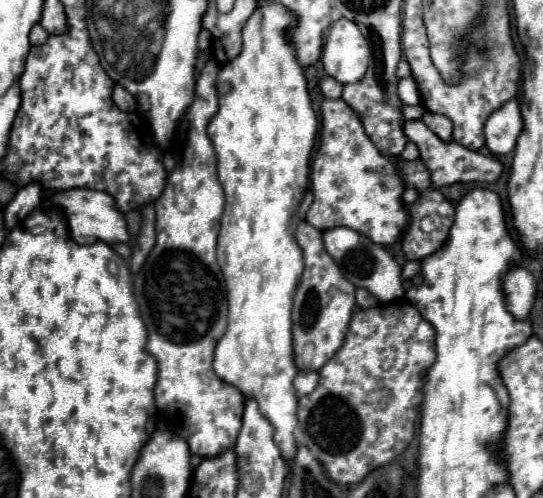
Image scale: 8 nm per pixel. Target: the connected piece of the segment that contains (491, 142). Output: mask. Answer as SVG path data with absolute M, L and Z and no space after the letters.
M510 100L502 108L492 112L490 118L486 120L484 134L486 134L488 150L496 156L512 152L520 130L522 130L520 104L518 100Z

